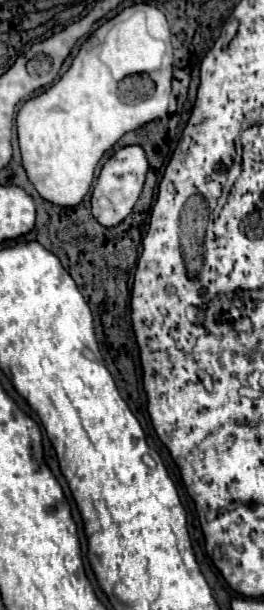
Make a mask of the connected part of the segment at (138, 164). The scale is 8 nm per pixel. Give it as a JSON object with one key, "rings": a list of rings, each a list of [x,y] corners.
{"rings":[[[122,147],[118,149],[102,167],[100,177],[96,181],[96,187],[92,191],[92,213],[96,215],[96,221],[108,227],[118,225],[134,207],[134,203],[140,197],[144,177],[148,171],[148,161],[142,147]]]}

